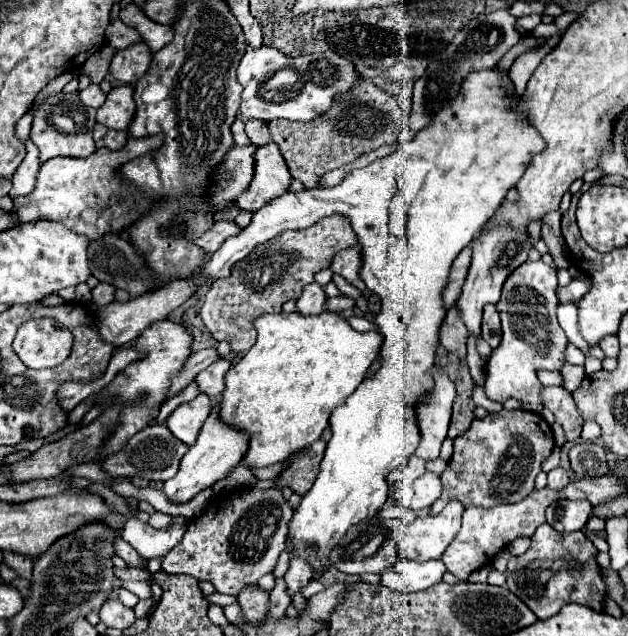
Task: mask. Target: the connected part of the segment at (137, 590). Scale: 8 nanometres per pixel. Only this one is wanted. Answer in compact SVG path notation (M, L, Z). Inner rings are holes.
M125 581L123 583L123 587L125 589L129 589L129 591L133 591L139 599L149 599L151 595L153 595L153 591L151 591L151 583L137 583L137 581Z

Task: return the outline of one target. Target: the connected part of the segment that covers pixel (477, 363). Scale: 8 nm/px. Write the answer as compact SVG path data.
M469 343L469 347L467 347L467 365L469 365L469 371L475 379L475 385L483 385L485 383L485 373L483 373L485 361L477 355L473 343Z

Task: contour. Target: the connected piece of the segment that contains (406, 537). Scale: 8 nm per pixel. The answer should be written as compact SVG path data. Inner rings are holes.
M449 501L439 515L417 517L397 539L399 559L417 563L439 559L461 527L463 509L461 503Z

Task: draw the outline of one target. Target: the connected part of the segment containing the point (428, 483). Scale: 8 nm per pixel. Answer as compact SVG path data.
M427 471L423 477L419 477L413 483L413 489L415 489L415 495L413 495L411 507L413 509L429 509L435 503L435 499L441 495L441 481L435 473Z

